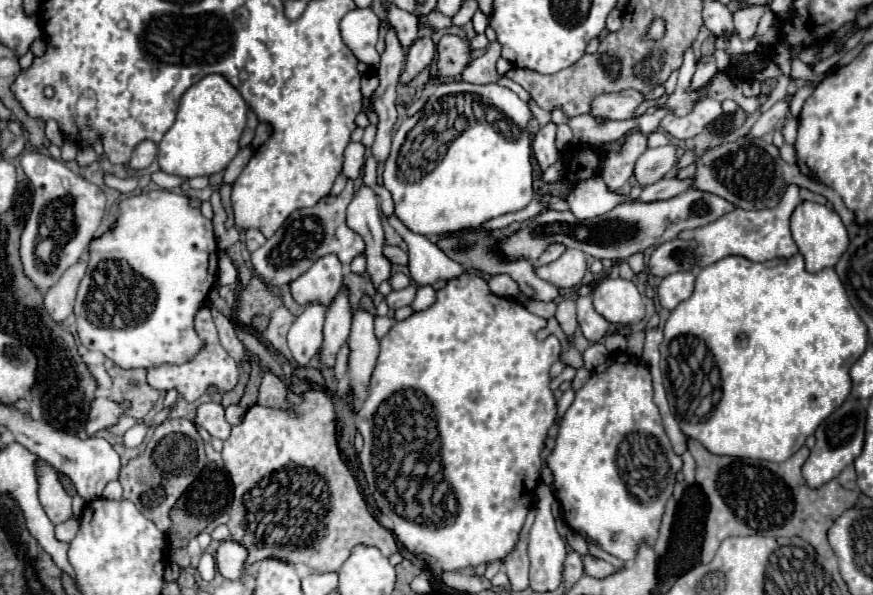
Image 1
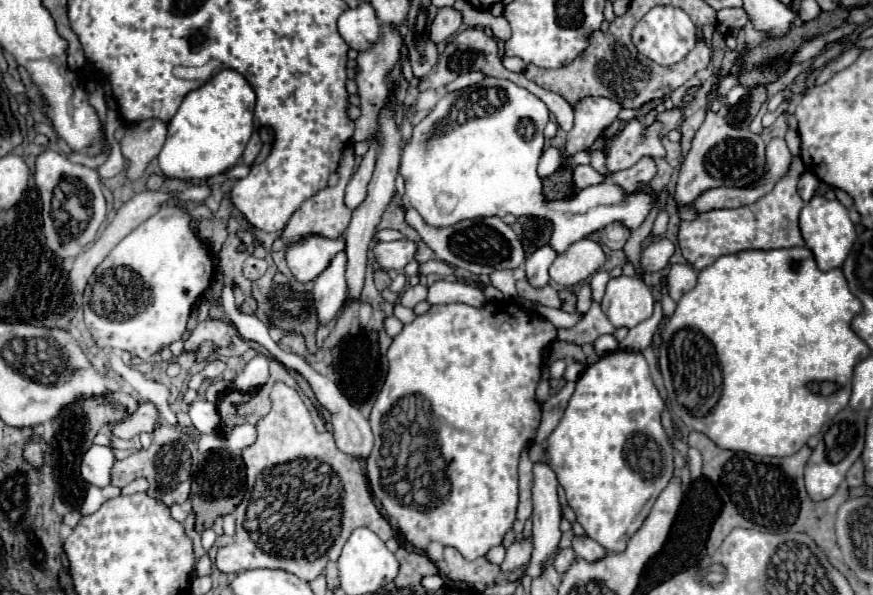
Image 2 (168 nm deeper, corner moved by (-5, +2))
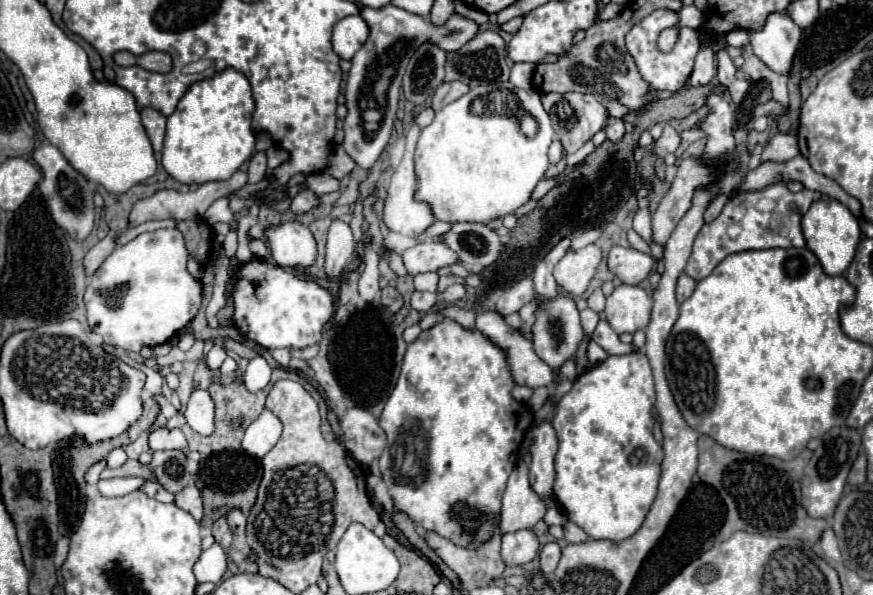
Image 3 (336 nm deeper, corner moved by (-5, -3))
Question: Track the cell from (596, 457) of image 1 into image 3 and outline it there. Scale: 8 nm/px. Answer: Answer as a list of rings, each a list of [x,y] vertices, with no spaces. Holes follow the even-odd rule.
[[[643,352],[625,356],[609,356],[605,362],[583,372],[573,388],[557,404],[553,428],[559,438],[555,456],[555,498],[567,512],[567,518],[595,540],[621,542],[631,538],[643,524],[655,496],[663,462],[663,448],[653,438],[655,418],[651,408],[655,404],[653,374]]]

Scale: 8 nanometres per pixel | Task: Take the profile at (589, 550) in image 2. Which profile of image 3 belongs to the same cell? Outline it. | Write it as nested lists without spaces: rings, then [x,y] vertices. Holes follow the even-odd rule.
[[[569,522],[563,530],[565,530],[565,540],[567,540],[567,544],[571,544],[571,542],[587,542],[587,540],[589,540],[589,536],[587,536],[579,526],[575,526],[573,522]]]

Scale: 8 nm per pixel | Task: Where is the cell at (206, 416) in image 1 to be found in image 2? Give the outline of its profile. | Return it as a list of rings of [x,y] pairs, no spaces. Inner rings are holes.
[[[241,425],[239,429],[233,429],[231,437],[227,439],[227,445],[231,451],[241,451],[249,445],[253,445],[257,441],[257,431],[255,431],[255,425]]]

